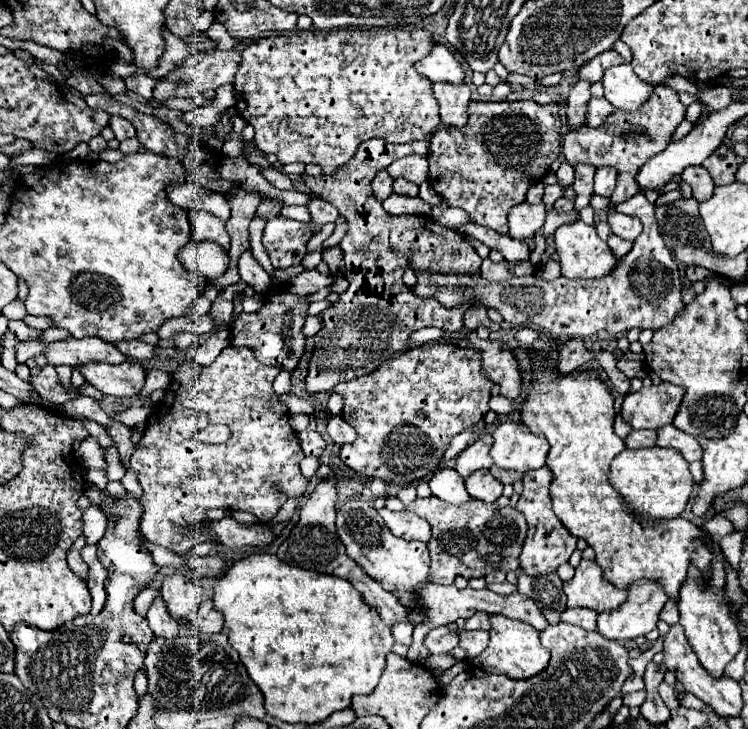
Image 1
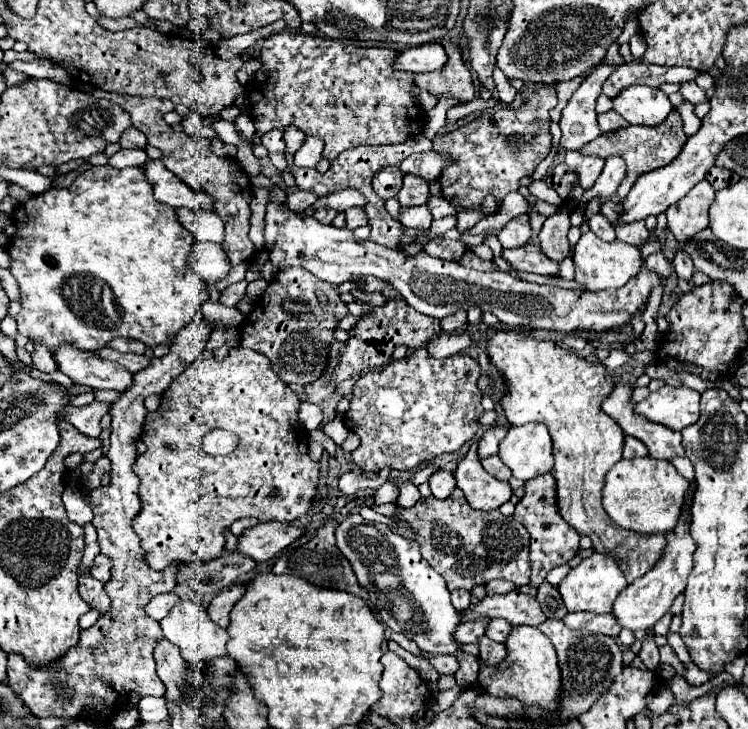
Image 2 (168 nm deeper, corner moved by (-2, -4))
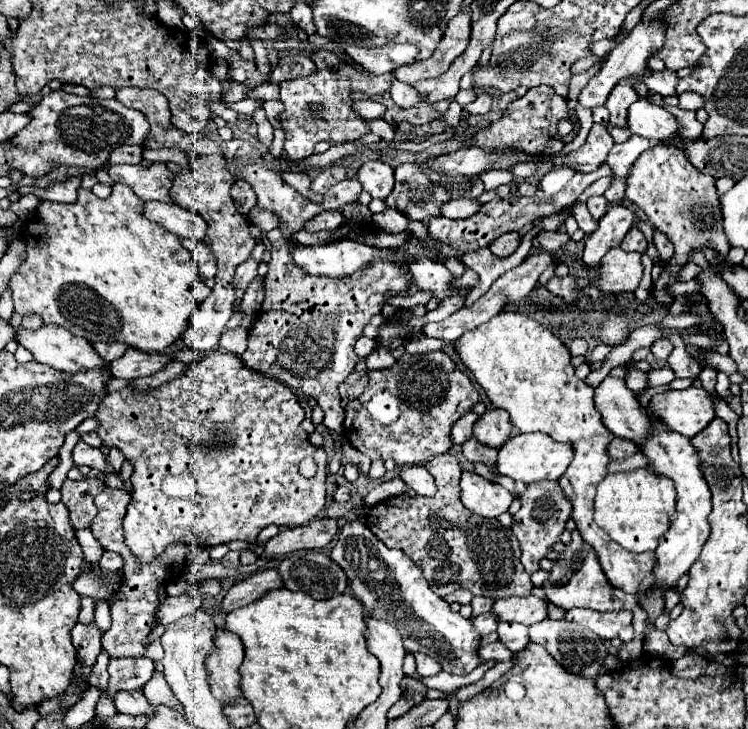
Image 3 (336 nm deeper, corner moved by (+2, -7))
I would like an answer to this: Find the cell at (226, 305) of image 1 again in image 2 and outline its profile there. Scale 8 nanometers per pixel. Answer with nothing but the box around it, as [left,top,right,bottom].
[219,280,247,308]

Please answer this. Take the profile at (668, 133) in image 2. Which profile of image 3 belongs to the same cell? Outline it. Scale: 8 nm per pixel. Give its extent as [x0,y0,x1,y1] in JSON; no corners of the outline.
[627,141,731,307]

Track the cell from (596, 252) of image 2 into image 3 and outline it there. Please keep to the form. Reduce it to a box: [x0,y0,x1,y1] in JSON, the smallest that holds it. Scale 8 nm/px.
[593,247,643,293]

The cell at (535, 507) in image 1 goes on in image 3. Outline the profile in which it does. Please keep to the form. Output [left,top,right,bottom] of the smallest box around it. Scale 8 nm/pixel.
[513,481,571,573]

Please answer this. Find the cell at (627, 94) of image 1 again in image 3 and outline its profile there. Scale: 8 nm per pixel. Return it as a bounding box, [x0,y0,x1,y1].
[629,99,679,141]

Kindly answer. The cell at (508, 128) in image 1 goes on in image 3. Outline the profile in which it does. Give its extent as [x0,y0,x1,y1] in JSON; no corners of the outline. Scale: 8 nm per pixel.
[469,85,569,155]

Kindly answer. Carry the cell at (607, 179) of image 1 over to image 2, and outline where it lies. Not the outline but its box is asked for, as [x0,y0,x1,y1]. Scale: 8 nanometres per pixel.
[583,156,625,200]

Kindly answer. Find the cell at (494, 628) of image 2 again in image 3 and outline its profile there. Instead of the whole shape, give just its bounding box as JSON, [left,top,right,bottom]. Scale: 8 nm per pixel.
[499,623,529,653]

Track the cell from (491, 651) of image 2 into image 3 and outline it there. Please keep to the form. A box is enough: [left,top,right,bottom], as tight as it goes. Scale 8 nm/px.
[479,641,513,661]

